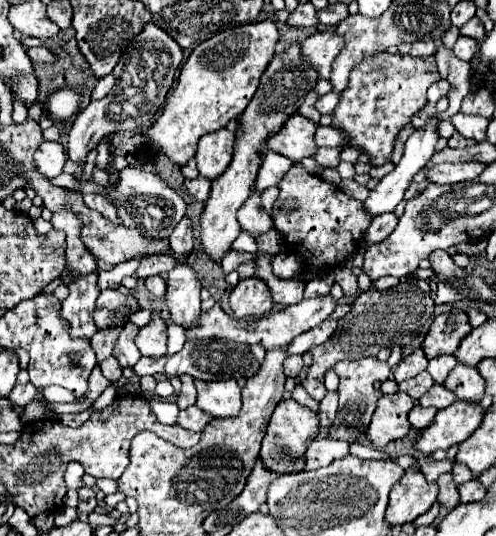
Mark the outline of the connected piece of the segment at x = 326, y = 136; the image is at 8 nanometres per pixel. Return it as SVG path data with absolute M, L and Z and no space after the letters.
M331 126L317 127L314 141L318 147L344 148L346 141L343 134Z

